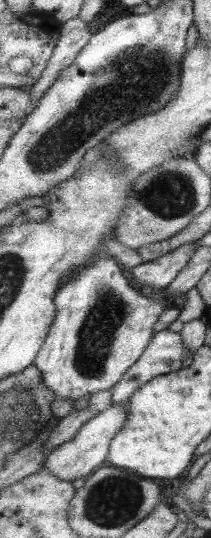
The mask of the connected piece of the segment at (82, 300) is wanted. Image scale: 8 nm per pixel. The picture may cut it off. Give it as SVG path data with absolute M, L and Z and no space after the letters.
M107 255L95 258L69 277L54 300L57 315L34 365L41 371L43 383L53 391L56 400L73 402L83 395L111 390L121 382L147 352L156 334L155 325L166 308L161 301L145 297L138 287L131 285L117 259Z

